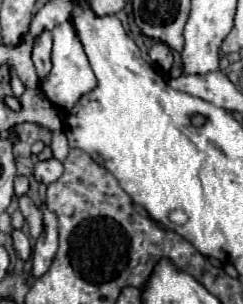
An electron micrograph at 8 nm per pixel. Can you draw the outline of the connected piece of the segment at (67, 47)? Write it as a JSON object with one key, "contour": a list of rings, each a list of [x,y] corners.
{"contour":[[[69,21],[59,23],[51,33],[53,33],[53,51],[51,51],[53,67],[51,67],[47,79],[39,83],[39,89],[51,101],[53,107],[57,107],[61,113],[69,113],[73,109],[73,105],[81,99],[81,95],[89,93],[89,89],[93,89],[93,85],[97,85],[97,79],[93,77],[93,71],[89,69],[89,61],[85,57],[83,45],[77,39],[71,23]]]}

